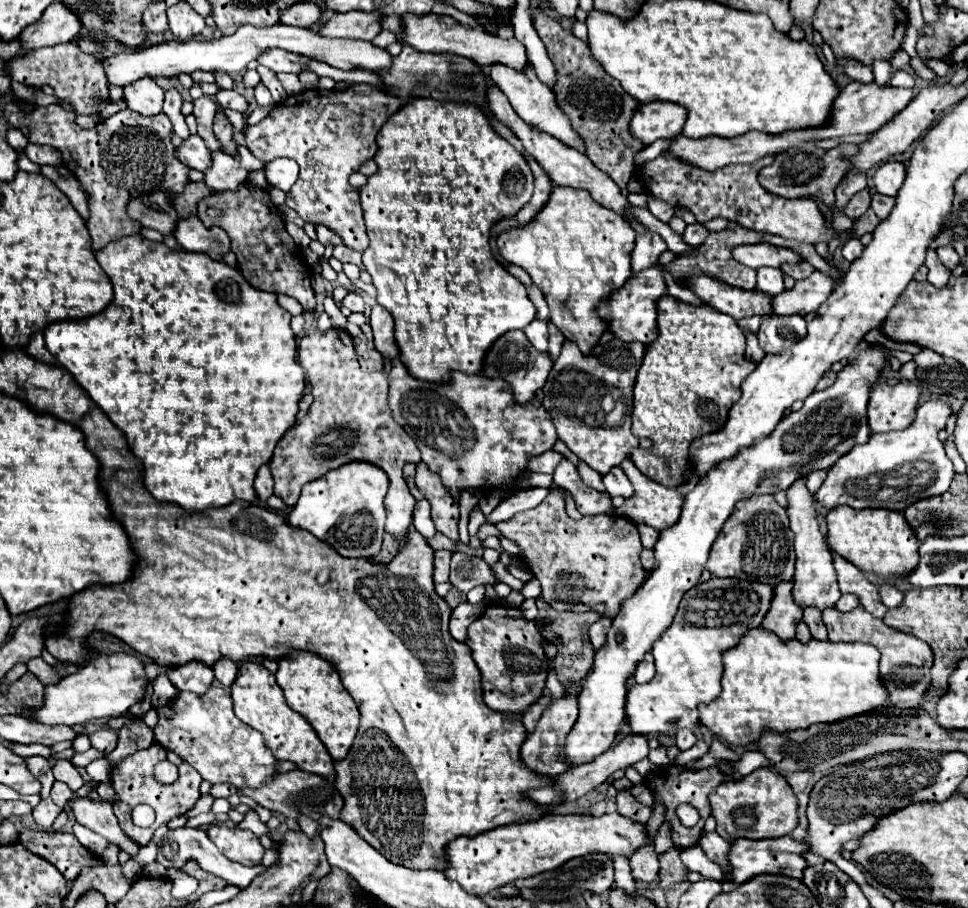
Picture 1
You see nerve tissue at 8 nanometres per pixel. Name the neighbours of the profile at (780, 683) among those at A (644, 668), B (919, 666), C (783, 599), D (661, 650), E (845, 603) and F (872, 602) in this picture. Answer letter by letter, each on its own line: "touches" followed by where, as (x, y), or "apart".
A: apart
B: touches (878, 652)
C: touches (775, 635)
D: touches (721, 676)
E: apart
F: apart

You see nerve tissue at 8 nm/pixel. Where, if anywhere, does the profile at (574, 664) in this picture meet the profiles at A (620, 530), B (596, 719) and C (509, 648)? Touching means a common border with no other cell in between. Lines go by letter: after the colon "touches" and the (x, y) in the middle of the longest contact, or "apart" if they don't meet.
A: touches (569, 611)
B: touches (591, 667)
C: touches (540, 631)

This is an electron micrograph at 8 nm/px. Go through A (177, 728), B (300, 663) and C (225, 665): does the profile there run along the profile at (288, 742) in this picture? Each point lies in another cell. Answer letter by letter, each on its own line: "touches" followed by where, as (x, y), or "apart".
A: touches (250, 726)
B: touches (303, 717)
C: touches (235, 676)

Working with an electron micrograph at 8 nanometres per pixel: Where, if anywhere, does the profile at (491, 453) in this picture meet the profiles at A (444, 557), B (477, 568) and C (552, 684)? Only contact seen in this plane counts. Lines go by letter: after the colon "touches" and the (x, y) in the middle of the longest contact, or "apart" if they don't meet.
A: apart
B: apart
C: apart

